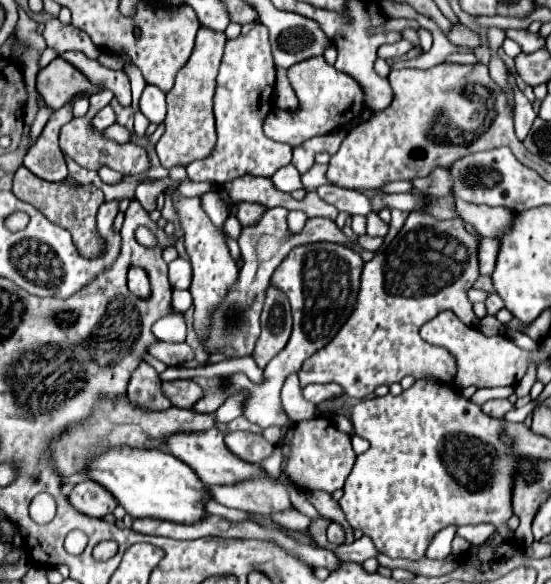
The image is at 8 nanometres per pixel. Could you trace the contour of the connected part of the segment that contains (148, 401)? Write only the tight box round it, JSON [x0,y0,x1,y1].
[129,361,173,412]

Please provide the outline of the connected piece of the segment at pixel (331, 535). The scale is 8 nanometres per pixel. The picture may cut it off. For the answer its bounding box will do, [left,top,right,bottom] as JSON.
[327,522,345,544]

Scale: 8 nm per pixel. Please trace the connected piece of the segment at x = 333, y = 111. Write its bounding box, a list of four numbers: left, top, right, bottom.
[263,56,365,148]

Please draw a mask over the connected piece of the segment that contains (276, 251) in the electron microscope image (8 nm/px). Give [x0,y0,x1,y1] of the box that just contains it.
[203,208,383,356]

